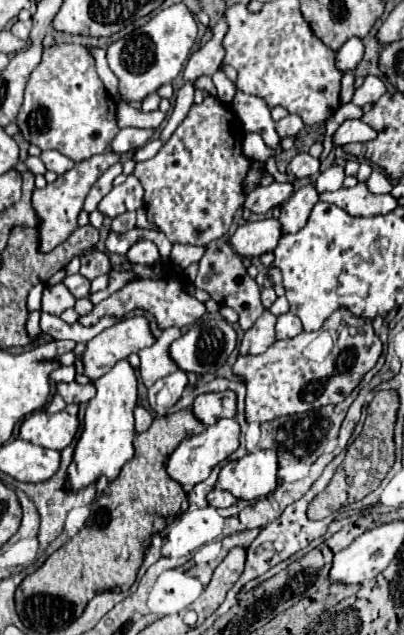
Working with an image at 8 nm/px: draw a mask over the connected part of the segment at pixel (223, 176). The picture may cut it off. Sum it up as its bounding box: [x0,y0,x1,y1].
[134,95,250,245]

